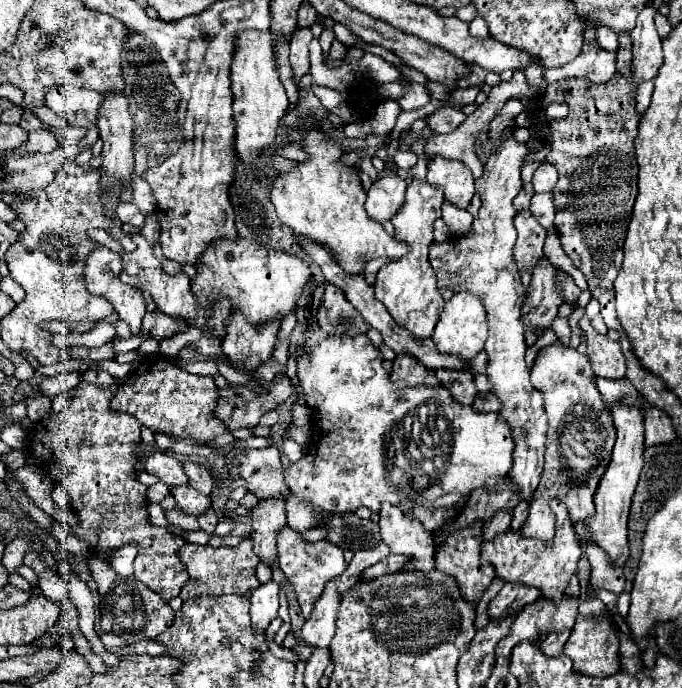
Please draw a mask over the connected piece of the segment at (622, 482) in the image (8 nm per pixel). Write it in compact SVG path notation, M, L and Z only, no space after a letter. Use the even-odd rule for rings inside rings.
M612 404L610 412L618 430L618 438L612 450L610 464L594 492L596 514L586 520L586 526L590 528L592 540L610 554L612 562L616 566L624 566L628 558L628 514L644 466L644 412L640 412L640 408L624 408L624 404Z

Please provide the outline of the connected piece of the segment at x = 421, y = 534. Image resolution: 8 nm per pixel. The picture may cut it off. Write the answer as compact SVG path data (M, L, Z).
M390 502L382 504L380 510L380 534L392 552L408 552L412 560L406 564L404 572L432 570L436 544L430 532L424 530L420 520L408 518L398 506Z

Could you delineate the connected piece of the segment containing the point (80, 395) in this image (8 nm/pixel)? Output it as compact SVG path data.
M80 382L64 412L50 414L34 424L28 434L28 448L44 464L60 462L66 466L68 476L64 488L80 520L74 532L88 542L98 556L108 556L122 544L138 542L140 554L134 562L134 576L168 602L180 594L180 588L189 578L178 558L184 540L166 528L150 524L146 486L140 484L134 474L134 464L138 462L134 448L140 444L140 422L134 416L124 416L124 412L110 408L114 394L112 388Z

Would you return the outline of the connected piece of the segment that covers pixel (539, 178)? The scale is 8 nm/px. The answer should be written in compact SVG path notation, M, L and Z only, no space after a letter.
M544 162L536 172L534 172L534 192L548 192L556 186L556 180L558 180L558 172L552 164Z

